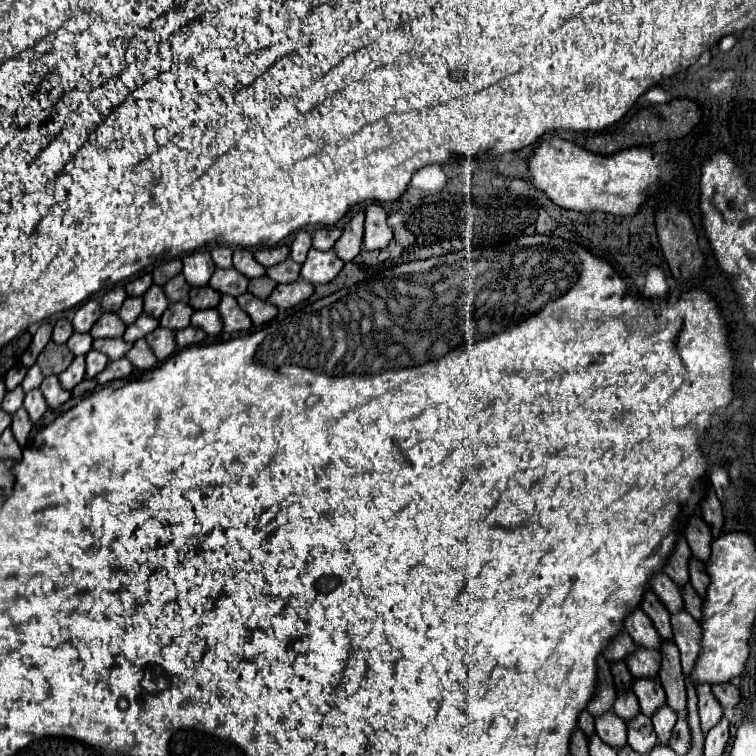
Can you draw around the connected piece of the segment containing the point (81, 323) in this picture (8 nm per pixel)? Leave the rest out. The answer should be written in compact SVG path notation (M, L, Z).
M87 300L73 316L73 330L75 332L89 332L91 326L99 320L101 306L95 300Z

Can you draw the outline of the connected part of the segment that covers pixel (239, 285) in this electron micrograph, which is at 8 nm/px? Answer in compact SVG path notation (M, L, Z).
M217 268L209 280L211 288L215 288L221 294L229 294L233 298L247 292L247 284L249 284L249 280L241 272L237 272L235 268L229 268L229 270Z

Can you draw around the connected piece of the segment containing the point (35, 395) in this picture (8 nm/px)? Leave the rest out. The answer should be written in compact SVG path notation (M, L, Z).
M39 390L27 392L27 394L25 394L23 408L27 410L31 422L37 422L37 420L45 414L45 410L47 410L47 404L45 404L45 400L43 400L43 394L41 394Z

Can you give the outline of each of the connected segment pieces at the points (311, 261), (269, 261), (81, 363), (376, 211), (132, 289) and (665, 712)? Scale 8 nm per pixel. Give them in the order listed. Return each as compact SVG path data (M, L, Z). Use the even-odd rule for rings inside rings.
M311 248L307 260L301 266L301 278L311 284L331 282L343 268L343 260L335 256L335 252L321 252Z
M277 246L277 248L271 248L271 250L255 250L253 254L255 254L259 264L269 268L269 266L275 266L275 264L283 262L289 256L289 248L287 246Z
M77 356L71 366L59 374L59 384L61 388L65 390L73 390L81 380L83 380L83 374L85 374L85 356Z
M367 206L365 210L365 238L363 244L367 250L381 250L393 238L391 228L387 226L387 214L379 206Z
M143 274L143 276L137 276L135 280L127 282L125 284L125 290L127 290L127 296L143 296L153 284L153 278L151 274Z
M663 706L663 708L659 708L659 712L655 712L655 716L653 716L651 720L653 720L655 732L657 732L657 736L659 736L659 742L661 742L661 744L669 744L673 726L675 726L675 722L677 722L675 712L671 712L671 708Z

